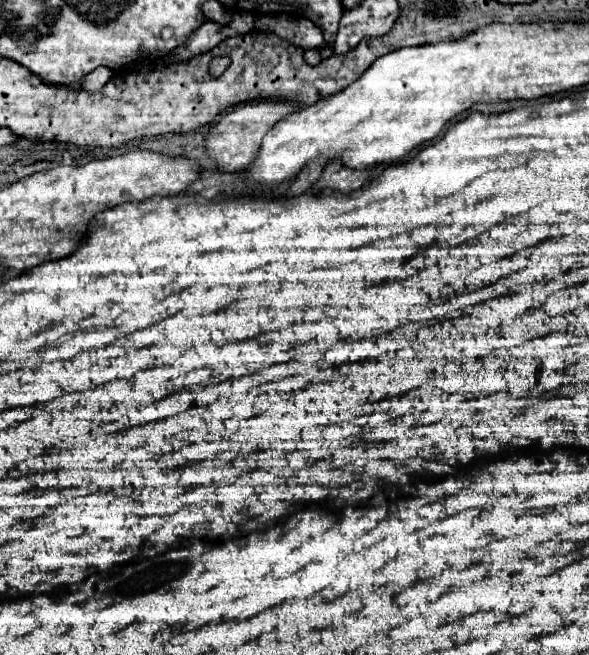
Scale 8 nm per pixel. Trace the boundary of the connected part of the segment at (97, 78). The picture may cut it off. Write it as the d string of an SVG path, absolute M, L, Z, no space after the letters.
M97 68L97 70L93 70L87 78L85 78L85 82L83 82L83 90L89 90L89 92L93 92L93 90L99 90L101 86L105 86L111 78L113 78L113 70L111 68Z

